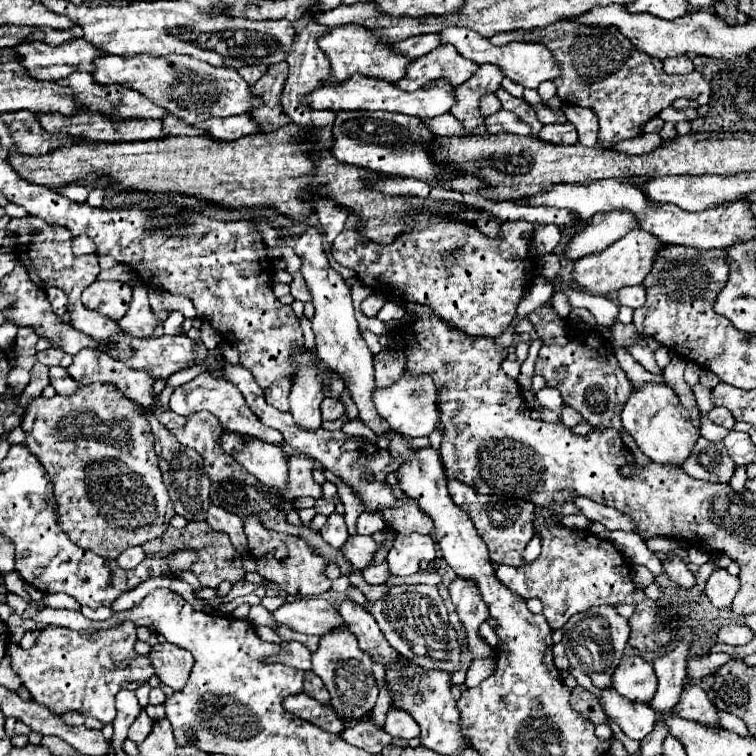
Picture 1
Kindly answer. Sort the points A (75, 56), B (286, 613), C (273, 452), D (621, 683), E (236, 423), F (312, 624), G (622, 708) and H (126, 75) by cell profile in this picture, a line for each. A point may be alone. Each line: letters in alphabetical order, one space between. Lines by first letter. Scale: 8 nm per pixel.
A
B F
C
D
E
G
H

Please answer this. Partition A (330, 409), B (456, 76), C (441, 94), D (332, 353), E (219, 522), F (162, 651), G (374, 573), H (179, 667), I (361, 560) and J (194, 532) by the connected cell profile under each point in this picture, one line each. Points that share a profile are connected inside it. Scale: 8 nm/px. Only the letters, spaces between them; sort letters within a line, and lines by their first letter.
A
B
C
D
E
F H
G
I
J

